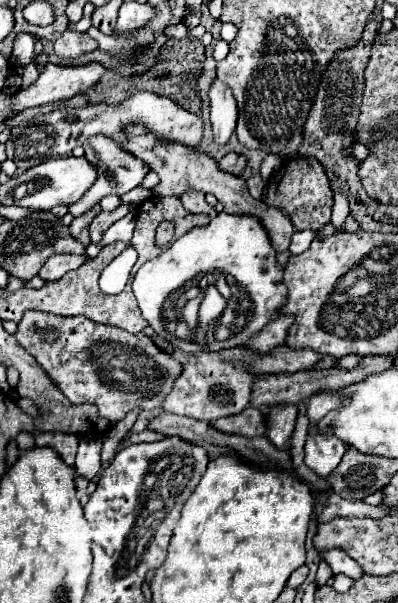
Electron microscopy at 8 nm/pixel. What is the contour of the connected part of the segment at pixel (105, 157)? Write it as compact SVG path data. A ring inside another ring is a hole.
M92 136L92 138L88 138L88 140L84 142L84 150L86 150L86 160L88 160L92 166L98 168L98 176L96 176L94 184L90 186L90 190L88 190L76 204L70 206L70 214L72 214L72 216L82 216L86 210L90 210L96 202L100 202L100 200L102 200L104 196L108 196L108 194L118 194L118 196L122 196L122 194L130 192L132 188L140 186L142 180L144 180L144 176L150 172L150 166L148 166L148 164L144 164L142 160L138 160L138 158L134 158L132 154L124 152L118 144L114 144L112 138Z

